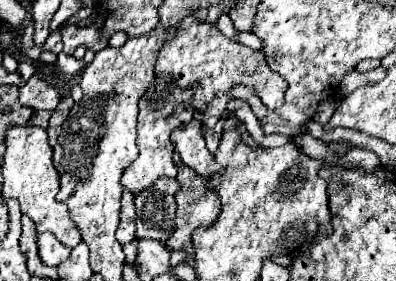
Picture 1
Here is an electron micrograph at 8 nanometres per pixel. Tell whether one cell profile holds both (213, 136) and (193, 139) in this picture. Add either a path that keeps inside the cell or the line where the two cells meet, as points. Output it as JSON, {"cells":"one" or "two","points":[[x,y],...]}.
{"cells":"two","points":[[203,128],[203,134],[208,149],[210,150],[210,153],[214,154]]}

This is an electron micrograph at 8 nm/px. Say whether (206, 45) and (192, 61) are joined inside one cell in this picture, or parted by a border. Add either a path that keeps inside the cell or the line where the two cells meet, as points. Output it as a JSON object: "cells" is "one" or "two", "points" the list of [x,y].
{"cells":"one","points":[[197,54]]}

